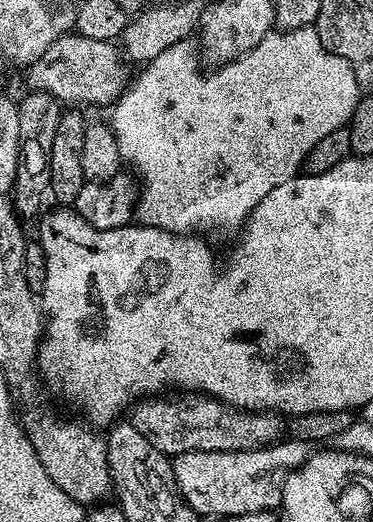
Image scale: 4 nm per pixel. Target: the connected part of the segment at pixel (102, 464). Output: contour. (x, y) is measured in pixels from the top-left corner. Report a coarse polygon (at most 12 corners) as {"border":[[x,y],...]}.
{"border":[[45,407],[23,415],[47,477],[82,505],[111,495],[105,443]]}

